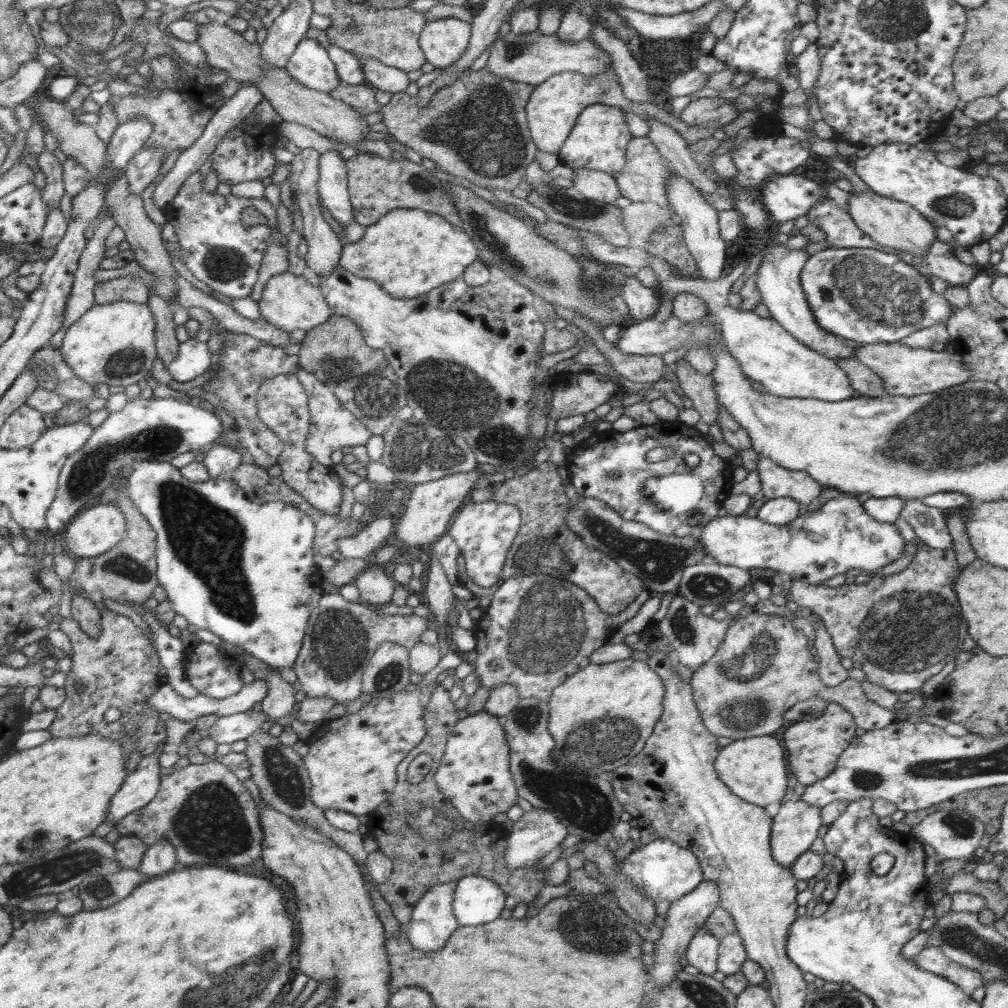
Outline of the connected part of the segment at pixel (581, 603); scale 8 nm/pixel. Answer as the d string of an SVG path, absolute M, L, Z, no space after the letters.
M524 573L508 578L496 588L490 605L477 619L474 630L479 636L475 650L477 660L473 670L480 676L482 687L490 692L501 685L511 685L521 700L537 698L538 701L549 702L552 692L561 686L566 679L571 678L579 670L588 666L590 654L604 646L620 626L638 613L640 607L650 596L649 590L644 590L636 596L636 600L627 606L625 613L611 615L602 612L586 590L567 581L562 576L551 580L546 575Z

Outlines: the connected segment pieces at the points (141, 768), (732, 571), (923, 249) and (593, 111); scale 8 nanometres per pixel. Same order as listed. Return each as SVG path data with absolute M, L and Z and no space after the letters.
M165 745L158 746L153 754L143 756L137 769L124 778L124 784L110 800L106 821L116 823L141 810L156 796L160 790L160 756L164 754Z
M700 562L683 568L675 595L688 598L698 606L716 604L723 607L742 594L752 578L746 569L720 562Z
M854 191L850 194L851 198L846 210L854 219L856 226L874 243L882 247L894 248L900 253L924 256L929 252L929 247L936 242L937 232L933 225L912 206L878 194L857 194Z
M602 103L588 105L578 115L568 138L564 141L558 154L559 162L572 169L586 166L586 168L590 168L590 170L600 170L614 177L626 166L626 148L628 148L628 142L630 142L633 137L633 134L628 128L628 123L626 123L626 113L624 113L622 109Z

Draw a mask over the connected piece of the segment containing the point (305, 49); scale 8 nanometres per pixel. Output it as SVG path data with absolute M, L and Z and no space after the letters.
M308 37L298 42L285 68L292 78L314 90L328 93L340 84L328 51L318 41Z

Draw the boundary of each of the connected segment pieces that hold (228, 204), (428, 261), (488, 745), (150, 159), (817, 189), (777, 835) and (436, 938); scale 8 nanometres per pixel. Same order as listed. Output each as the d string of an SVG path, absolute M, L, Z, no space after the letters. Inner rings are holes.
M194 172L166 208L167 223L170 224L181 247L180 260L192 274L212 290L229 298L248 298L256 285L266 248L270 245L274 226L277 224L277 210L270 202L260 198L239 198L207 193L203 187L204 178ZM244 208L256 208L267 218L266 225L245 228L240 223Z
M395 209L384 214L374 225L368 226L359 242L343 246L339 267L359 278L378 282L394 298L413 299L442 284L462 278L466 268L478 259L474 242L461 228L453 226L442 216L418 209Z
M482 711L458 720L448 736L434 782L458 815L468 823L492 823L495 816L506 813L518 802L517 790L510 772L509 747L505 735L498 717Z
M142 148L126 164L126 179L135 194L142 195L144 189L158 176L164 163L162 148Z
M772 173L770 178L759 195L776 226L806 215L820 197L826 196L826 189L811 176Z
M804 800L781 803L770 837L772 858L779 866L791 869L798 856L810 850L823 825L820 812Z
M456 881L436 884L424 892L411 914L405 932L414 948L424 953L436 953L444 948L448 938L459 926L452 901Z

